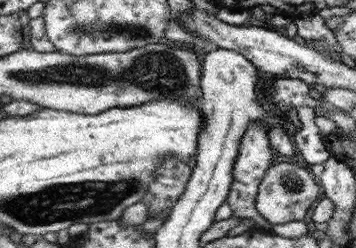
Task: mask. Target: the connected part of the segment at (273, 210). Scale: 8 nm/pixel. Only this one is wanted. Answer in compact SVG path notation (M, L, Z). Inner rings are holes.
M292 161L279 162L264 175L255 205L259 213L272 224L302 221L314 202L320 198L320 187L305 167L296 166L296 162Z

